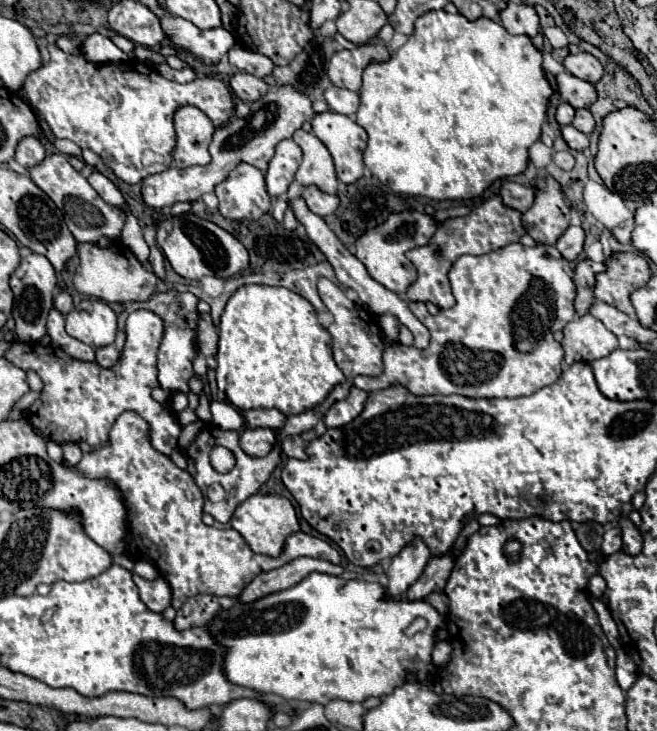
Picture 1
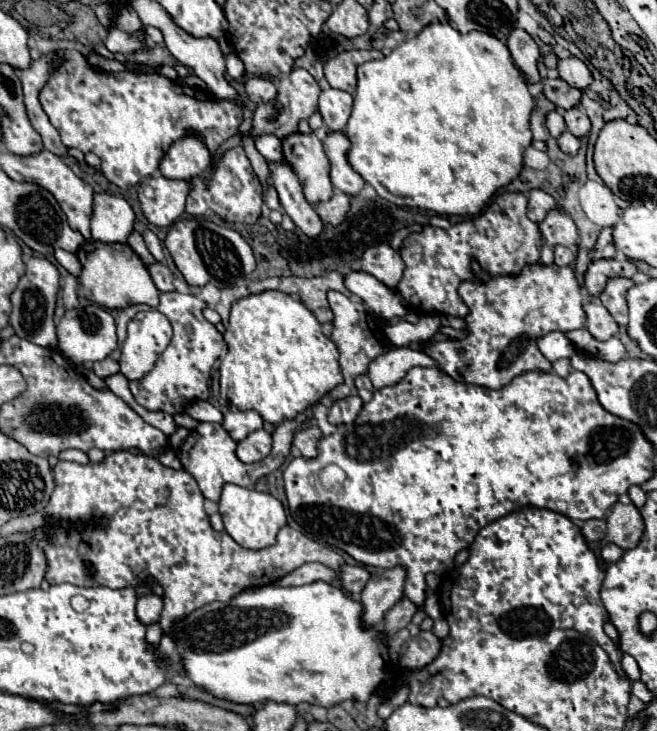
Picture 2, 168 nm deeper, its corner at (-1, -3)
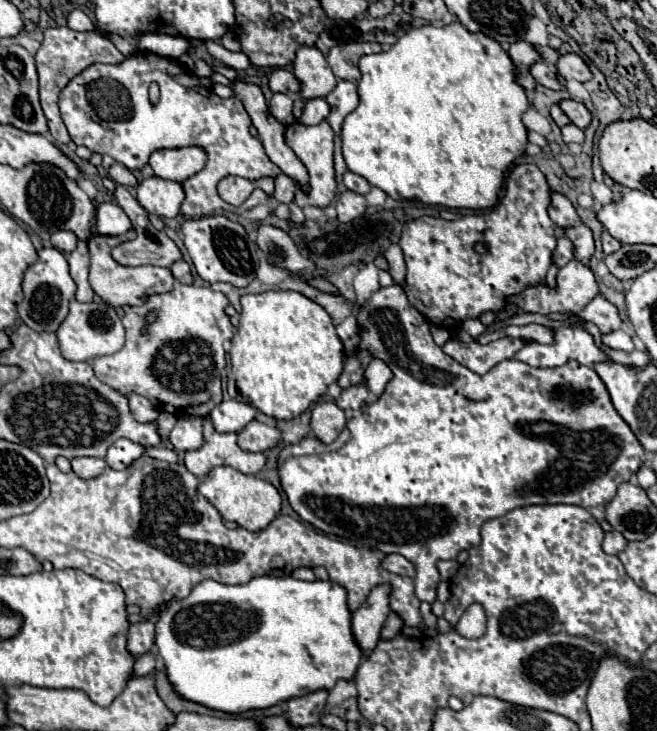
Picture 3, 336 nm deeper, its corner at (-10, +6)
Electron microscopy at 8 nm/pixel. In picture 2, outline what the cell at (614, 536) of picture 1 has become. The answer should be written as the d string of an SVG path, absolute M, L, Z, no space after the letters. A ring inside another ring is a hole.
M607 543L603 549L601 549L601 559L605 561L605 563L615 563L615 561L619 561L623 557L623 549L619 547L619 545L615 545L615 543Z

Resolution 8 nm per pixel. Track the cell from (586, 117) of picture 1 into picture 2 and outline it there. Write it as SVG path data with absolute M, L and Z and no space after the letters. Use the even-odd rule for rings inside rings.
M581 107L567 109L567 111L563 113L563 119L565 119L567 129L569 129L575 137L583 137L583 135L587 135L589 129L591 129L591 121L589 121L587 113L585 113Z

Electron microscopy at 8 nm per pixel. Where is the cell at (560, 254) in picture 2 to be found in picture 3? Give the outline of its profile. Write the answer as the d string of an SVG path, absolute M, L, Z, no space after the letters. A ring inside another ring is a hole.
M562 236L558 240L556 250L554 250L554 264L560 268L560 266L568 264L572 258L574 258L574 246L572 246L572 242L566 236Z

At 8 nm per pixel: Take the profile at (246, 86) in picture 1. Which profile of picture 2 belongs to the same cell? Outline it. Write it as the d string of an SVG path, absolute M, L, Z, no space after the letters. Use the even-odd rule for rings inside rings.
M253 77L245 83L247 89L247 97L255 103L267 103L271 99L275 99L277 95L277 87L273 81L265 79L265 77Z

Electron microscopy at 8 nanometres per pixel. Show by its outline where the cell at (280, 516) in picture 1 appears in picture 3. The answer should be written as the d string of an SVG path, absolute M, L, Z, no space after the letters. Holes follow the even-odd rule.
M214 468L198 490L218 508L224 520L234 520L250 532L264 530L282 510L282 496L270 482L256 476L246 476L234 468Z

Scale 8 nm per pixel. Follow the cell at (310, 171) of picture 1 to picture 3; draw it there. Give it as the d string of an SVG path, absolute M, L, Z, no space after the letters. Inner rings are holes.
M320 122L316 126L304 126L304 124L290 124L286 126L286 144L296 152L296 156L304 162L310 174L310 194L306 198L296 198L296 204L300 208L304 206L328 206L336 198L336 178L334 178L334 132L328 126L328 122Z

